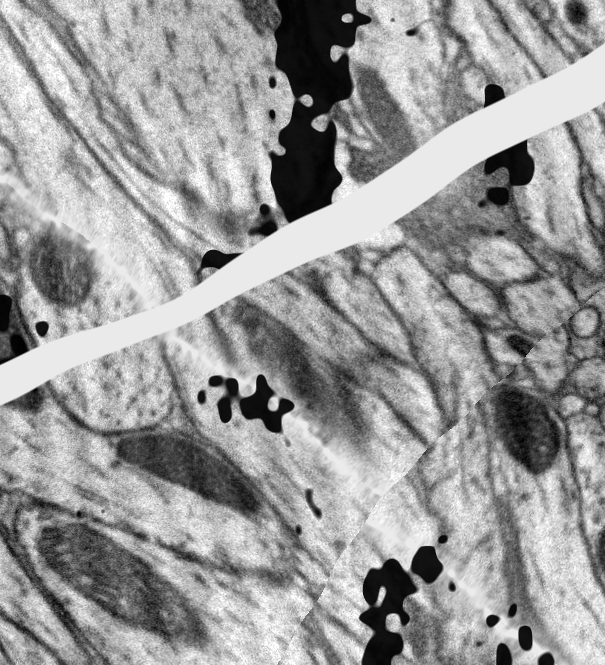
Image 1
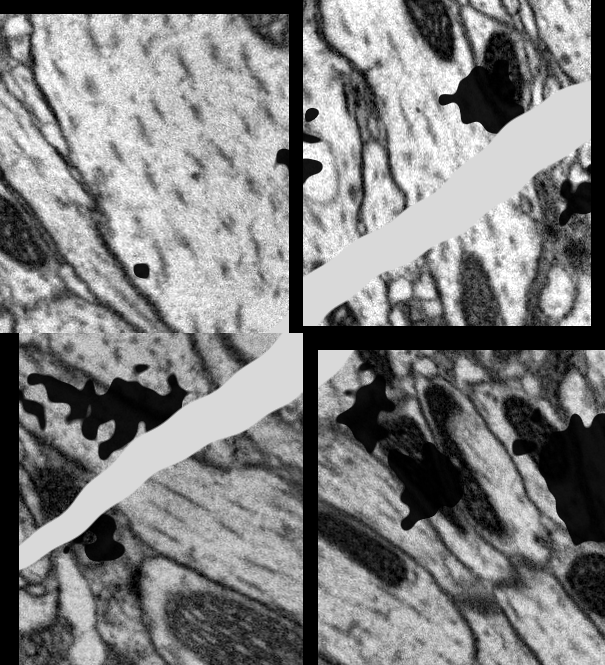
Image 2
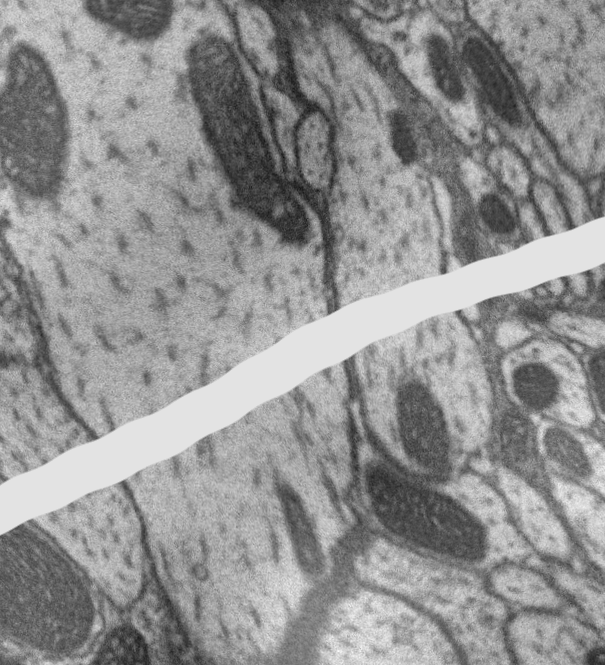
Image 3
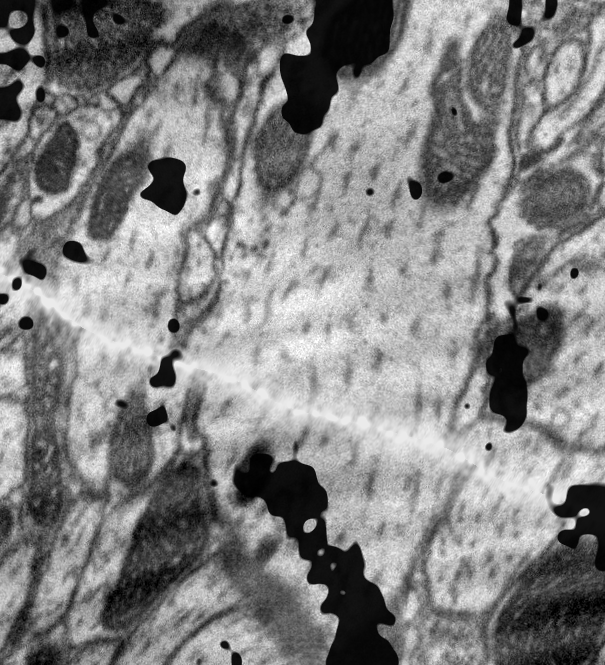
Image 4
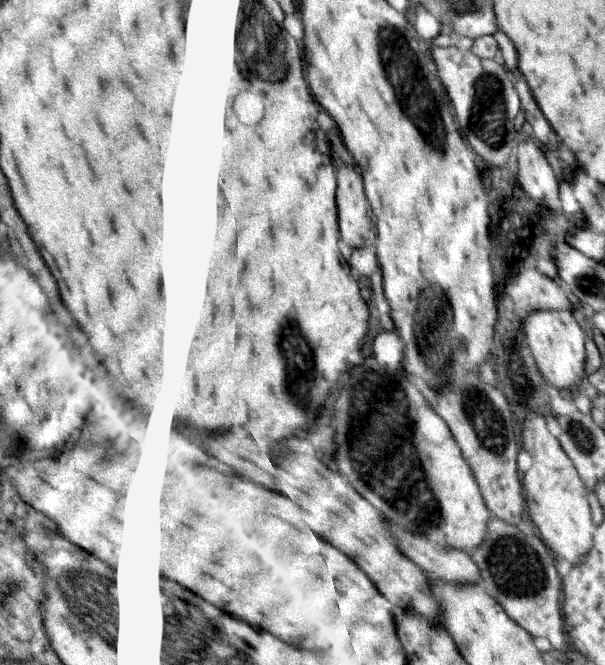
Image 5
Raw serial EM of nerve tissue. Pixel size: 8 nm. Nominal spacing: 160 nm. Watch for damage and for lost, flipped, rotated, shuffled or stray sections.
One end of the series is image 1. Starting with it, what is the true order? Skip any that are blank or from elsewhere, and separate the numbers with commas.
1, 2, 5, 4, 3

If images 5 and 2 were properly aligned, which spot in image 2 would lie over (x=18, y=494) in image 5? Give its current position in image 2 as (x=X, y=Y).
(x=166, y=548)

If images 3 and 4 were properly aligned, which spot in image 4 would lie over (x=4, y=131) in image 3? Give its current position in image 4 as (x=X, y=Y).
(x=472, y=188)

